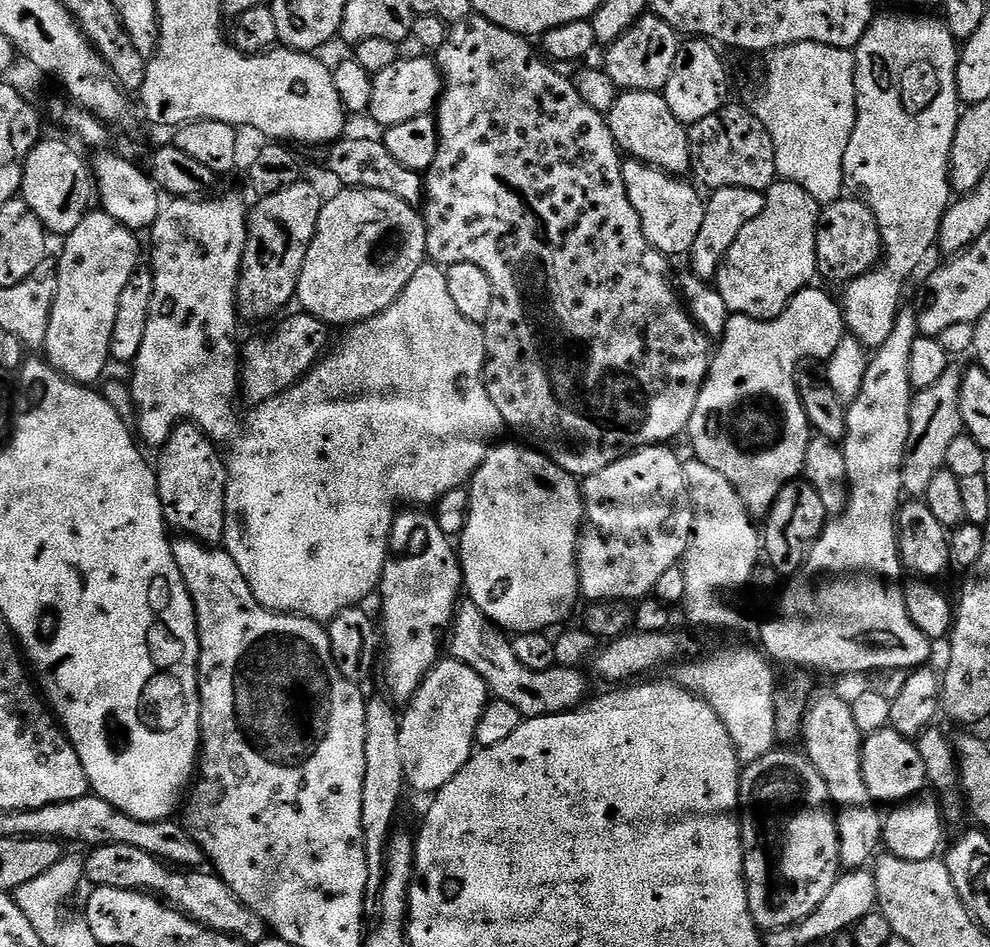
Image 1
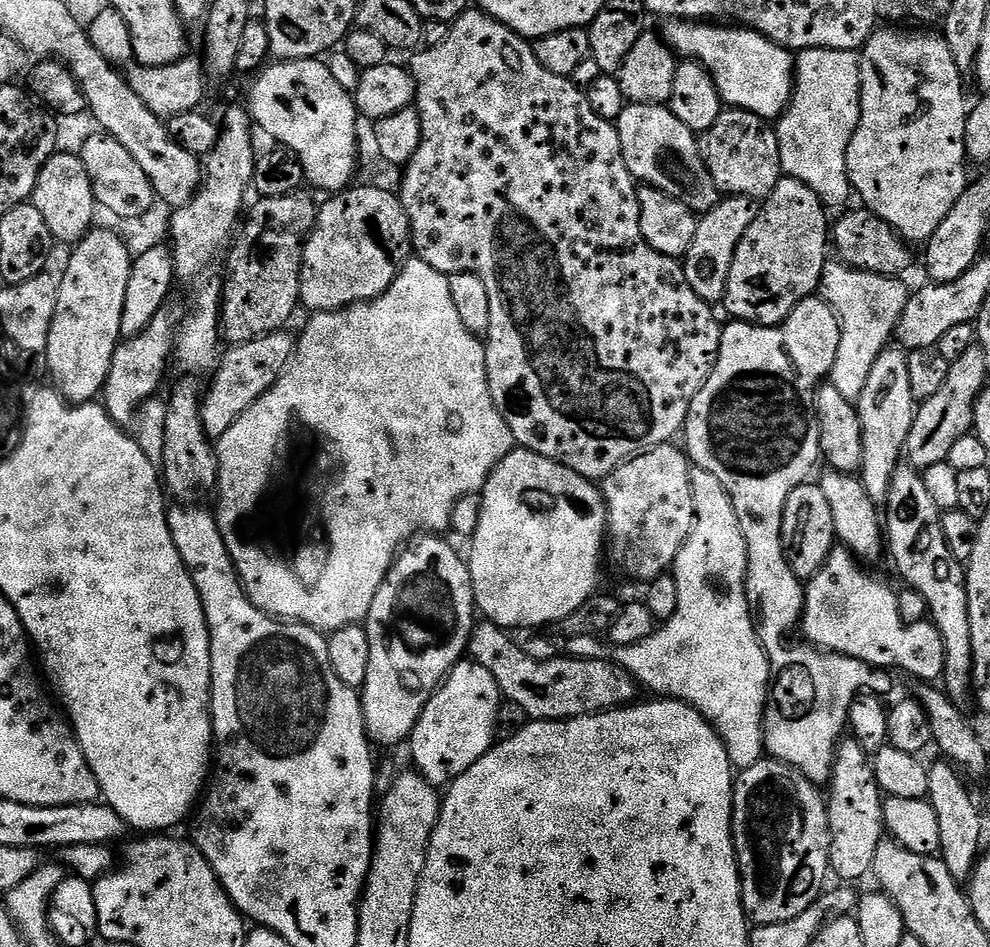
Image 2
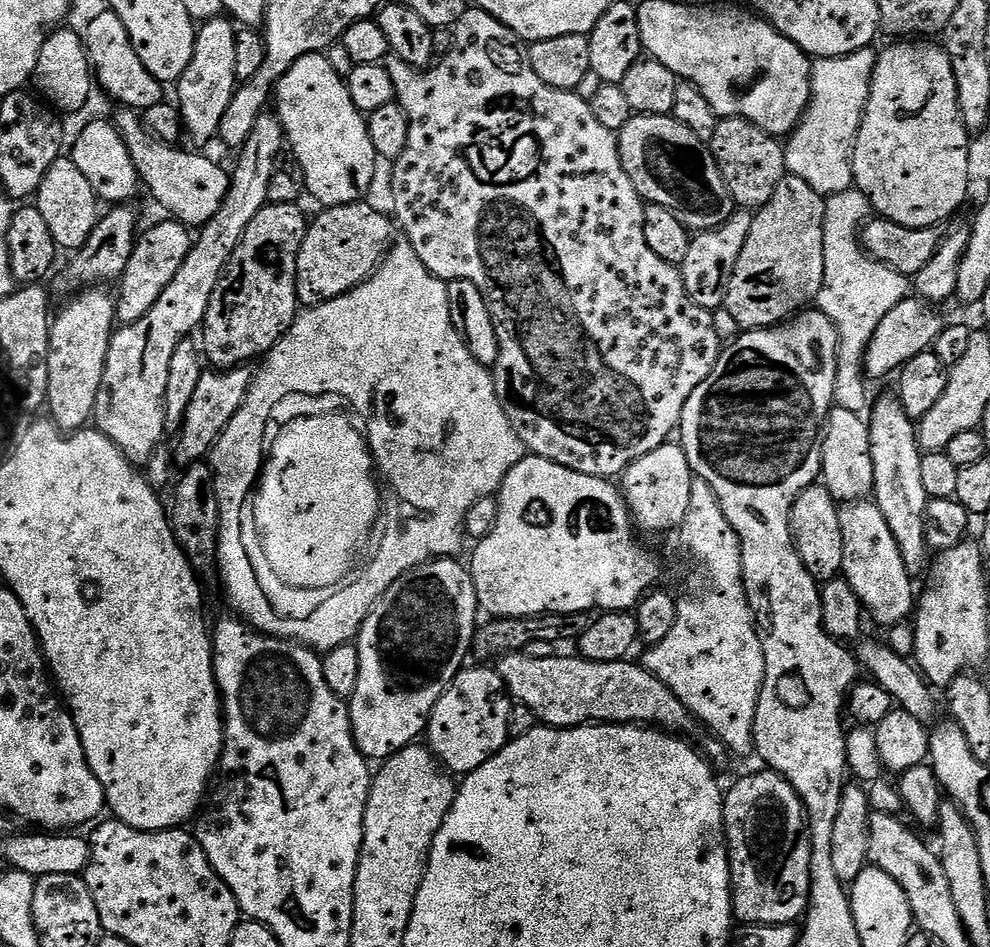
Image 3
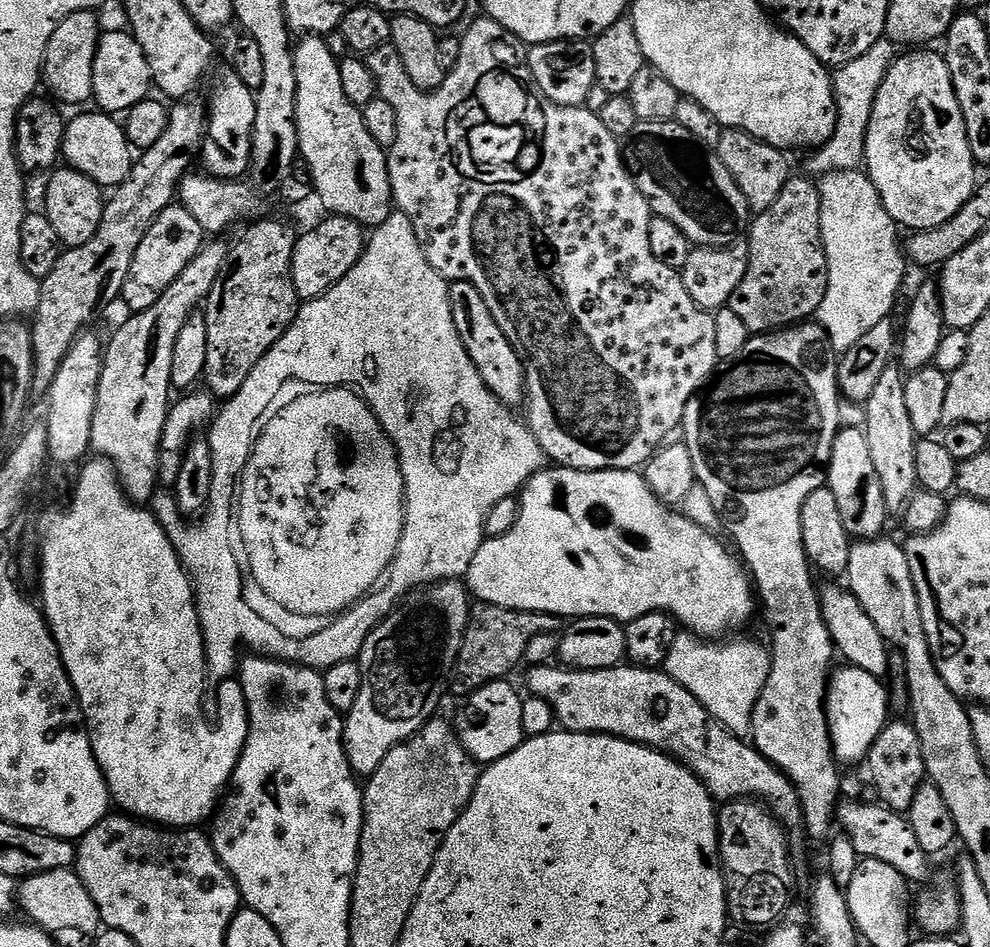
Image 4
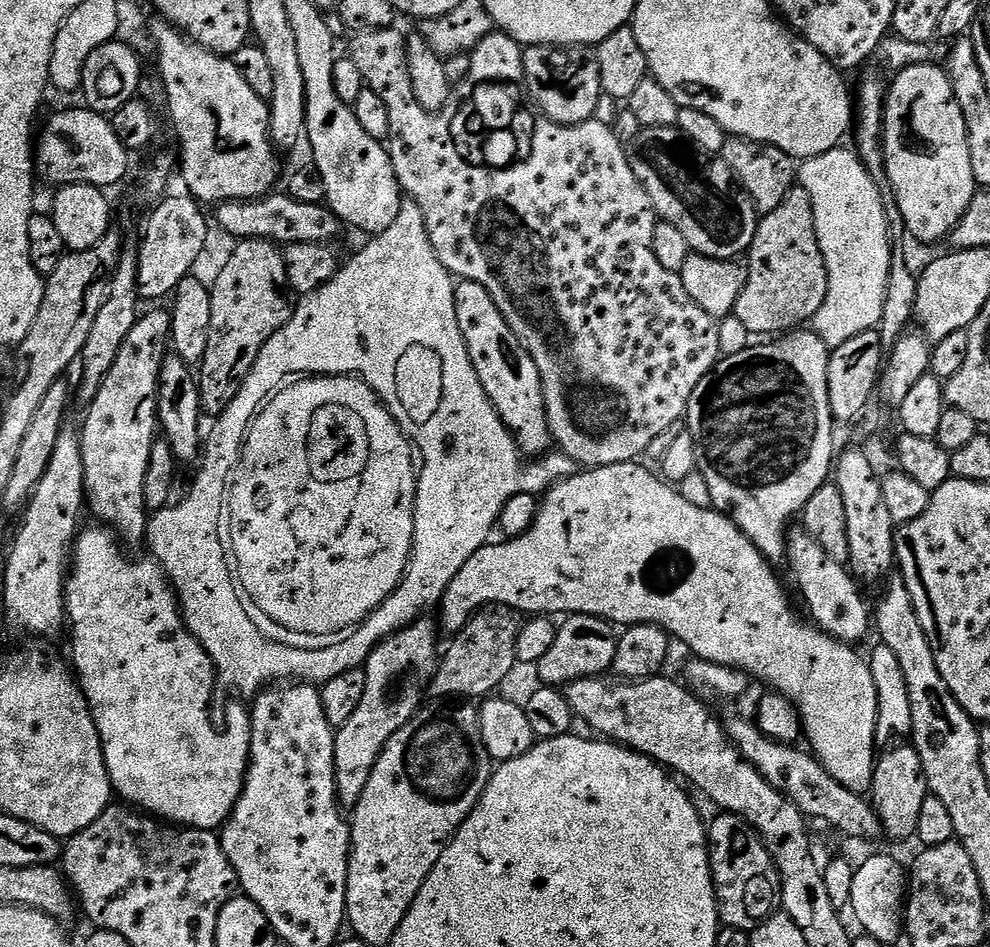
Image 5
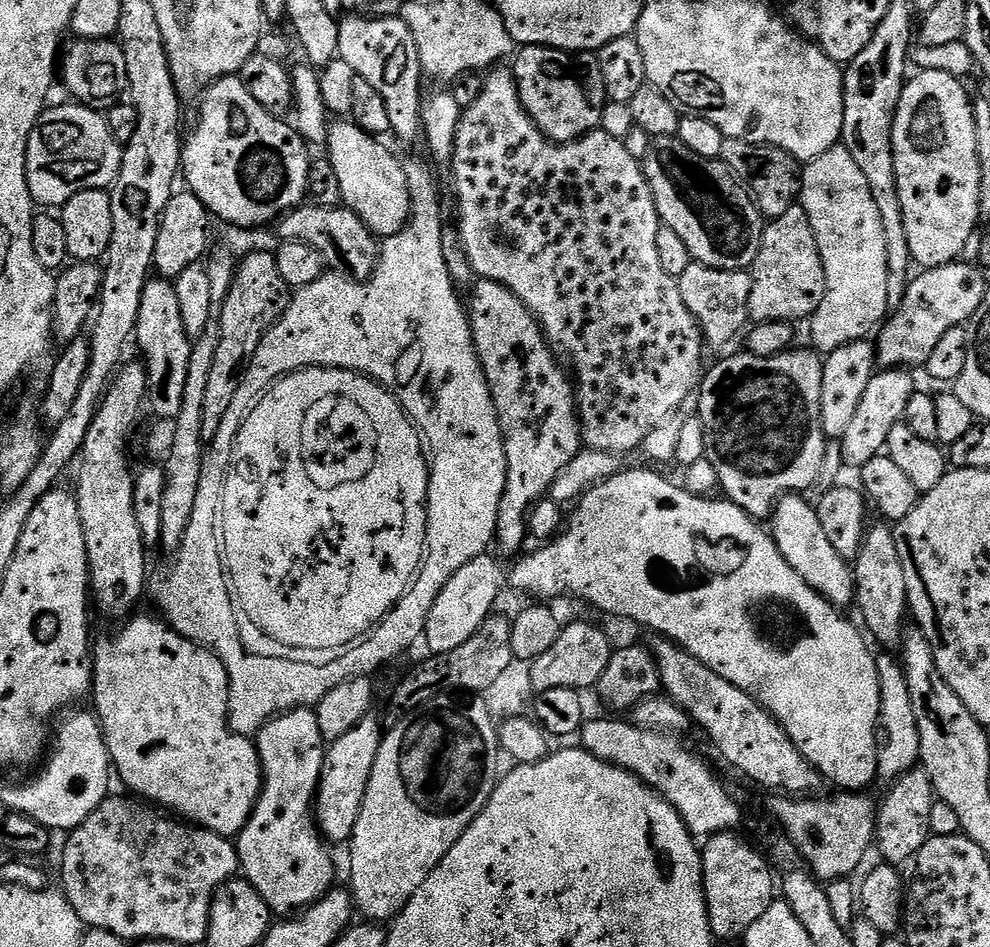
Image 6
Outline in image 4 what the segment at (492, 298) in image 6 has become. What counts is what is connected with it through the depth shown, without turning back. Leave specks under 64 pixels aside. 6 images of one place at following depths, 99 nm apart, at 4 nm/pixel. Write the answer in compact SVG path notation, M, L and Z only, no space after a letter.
M458 280L449 283L450 310L454 314L454 326L478 370L482 374L482 382L495 396L509 406L516 406L524 400L524 364L518 358L514 346L502 334L498 322L490 314L482 294L470 282Z

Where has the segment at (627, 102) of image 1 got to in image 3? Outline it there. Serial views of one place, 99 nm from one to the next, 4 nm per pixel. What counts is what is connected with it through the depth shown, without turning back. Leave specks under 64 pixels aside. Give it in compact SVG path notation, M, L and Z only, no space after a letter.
M634 114L622 126L618 139L622 166L630 174L630 182L634 182L634 190L648 204L670 210L693 233L722 226L738 210L711 147L694 130L682 126L675 116Z

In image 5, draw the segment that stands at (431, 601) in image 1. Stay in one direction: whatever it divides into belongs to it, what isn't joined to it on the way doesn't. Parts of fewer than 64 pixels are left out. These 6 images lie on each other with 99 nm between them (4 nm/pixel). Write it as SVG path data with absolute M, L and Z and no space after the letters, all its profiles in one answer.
M418 619L408 627L400 628L394 635L385 638L362 665L366 674L366 691L362 694L362 702L358 702L358 710L354 710L354 718L350 718L350 722L346 722L346 726L342 726L336 732L336 745L334 746L336 795L340 797L340 803L345 809L355 809L356 803L366 790L366 782L370 782L370 774L386 742L390 742L390 738L398 730L402 730L402 726L406 726L406 722L410 722L417 712L421 711L420 699L424 696L424 687L427 684L429 687L435 681L436 666L440 663L442 655L441 633L438 631L437 621L428 619Z

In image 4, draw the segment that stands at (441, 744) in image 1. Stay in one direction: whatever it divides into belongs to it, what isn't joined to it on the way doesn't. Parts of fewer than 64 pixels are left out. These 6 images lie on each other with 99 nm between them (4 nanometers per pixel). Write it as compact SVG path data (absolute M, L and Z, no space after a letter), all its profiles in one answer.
M507 679L492 680L476 689L467 697L464 709L454 719L456 736L460 744L477 765L487 766L495 760L506 758L526 737L522 730L522 706L524 700L516 693L516 688Z

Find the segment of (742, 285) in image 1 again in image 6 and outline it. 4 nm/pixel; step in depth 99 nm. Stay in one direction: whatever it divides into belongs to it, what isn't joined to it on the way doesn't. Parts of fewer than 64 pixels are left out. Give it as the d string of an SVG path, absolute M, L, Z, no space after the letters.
M803 206L786 210L776 220L768 220L762 234L762 246L758 258L753 262L752 289L750 290L749 321L797 322L807 321L822 306L826 294L826 270L822 266L822 254L810 218Z

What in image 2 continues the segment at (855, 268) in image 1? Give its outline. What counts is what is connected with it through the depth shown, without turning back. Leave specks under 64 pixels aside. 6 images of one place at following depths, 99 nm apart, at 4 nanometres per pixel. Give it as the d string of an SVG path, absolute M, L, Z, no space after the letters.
M856 206L853 212L844 210L835 217L830 228L830 244L835 255L843 263L863 272L873 272L883 276L903 277L904 271L912 264L912 252L909 241L902 239L878 214L869 212L863 206Z

